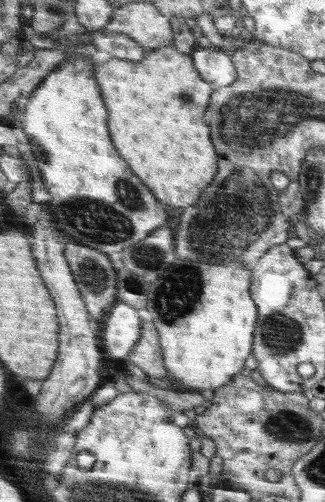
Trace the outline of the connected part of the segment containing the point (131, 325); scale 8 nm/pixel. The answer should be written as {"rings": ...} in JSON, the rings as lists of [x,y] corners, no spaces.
{"rings":[[[120,300],[107,316],[101,331],[106,356],[114,360],[128,360],[143,335],[142,316],[138,308]]]}

